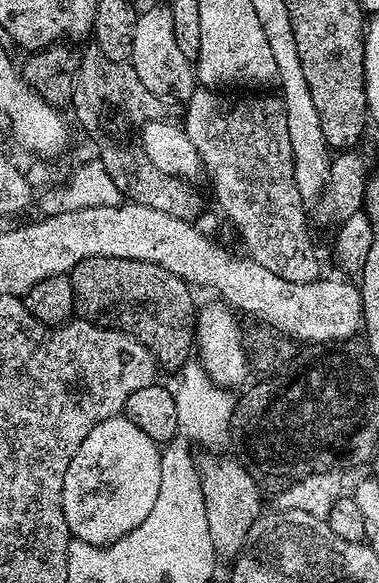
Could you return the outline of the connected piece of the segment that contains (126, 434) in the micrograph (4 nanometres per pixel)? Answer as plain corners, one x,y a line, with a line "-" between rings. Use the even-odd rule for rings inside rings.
119,414
100,422
80,442
80,450
72,454
72,462
68,462
68,474
64,474
64,518
68,522
71,537
83,540
89,544
114,544
124,534
128,534
156,506
156,498
160,494
160,470
162,469
162,454
159,445
154,443
140,426
136,426
125,415

